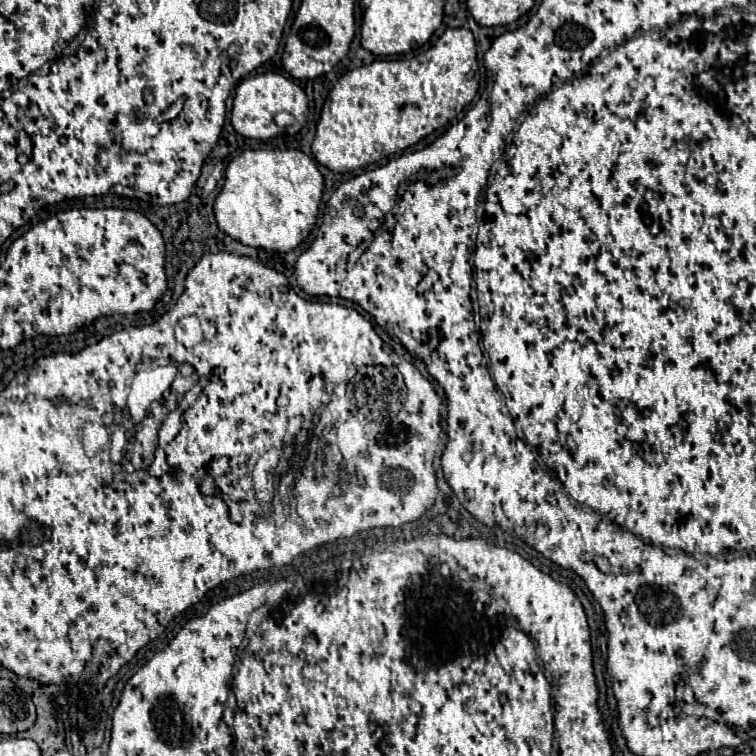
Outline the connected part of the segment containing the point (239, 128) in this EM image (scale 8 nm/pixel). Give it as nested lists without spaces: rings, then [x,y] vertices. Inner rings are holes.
[[[262,73],[262,75],[254,75],[244,79],[238,87],[236,87],[236,95],[234,95],[234,105],[232,105],[232,127],[236,129],[236,133],[250,137],[250,139],[272,139],[280,133],[288,133],[288,135],[296,135],[304,125],[306,125],[306,117],[308,117],[308,97],[302,91],[302,87],[298,87],[292,79],[286,79],[280,73]],[[278,111],[288,111],[296,117],[296,125],[280,129],[274,123],[274,115]]]

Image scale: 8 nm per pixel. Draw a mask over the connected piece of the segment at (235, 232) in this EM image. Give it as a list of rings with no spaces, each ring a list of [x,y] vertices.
[[[248,149],[226,169],[226,183],[216,197],[218,227],[236,241],[266,251],[292,251],[314,229],[324,179],[316,161],[298,149]]]

